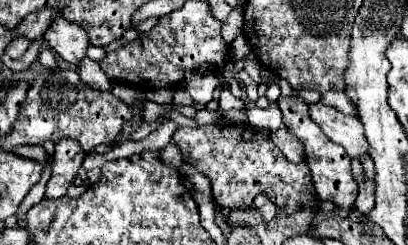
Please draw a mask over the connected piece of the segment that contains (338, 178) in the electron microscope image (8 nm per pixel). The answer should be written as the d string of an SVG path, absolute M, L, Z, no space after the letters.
M289 96L289 98L279 98L277 100L279 104L279 110L283 112L283 122L285 126L303 142L305 146L305 160L307 160L307 166L311 168L311 174L313 174L313 182L315 182L315 190L317 190L317 196L321 200L327 200L327 202L333 202L337 208L353 208L353 202L357 198L357 182L351 174L351 158L345 154L345 150L341 146L337 146L335 142L331 142L323 132L321 128L317 128L313 124L313 120L309 118L309 112L307 112L307 104L297 98L297 96Z

